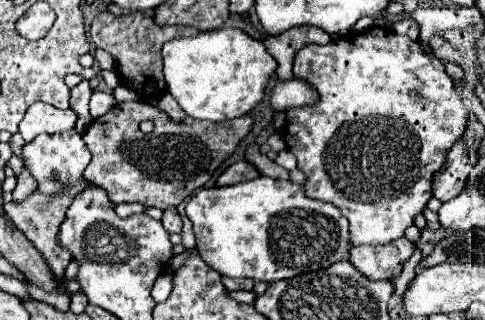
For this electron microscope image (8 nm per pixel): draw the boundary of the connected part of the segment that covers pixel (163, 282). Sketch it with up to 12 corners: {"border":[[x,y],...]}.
{"border":[[165,272],[155,281],[151,295],[156,303],[170,296],[172,274]]}

